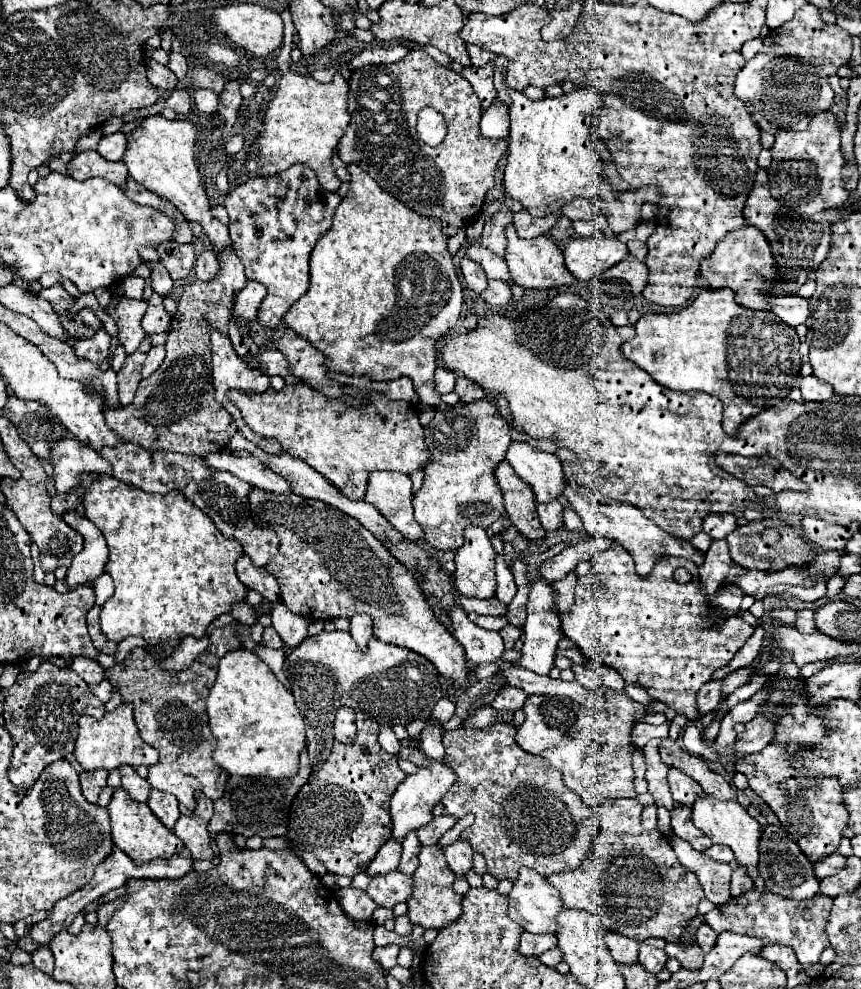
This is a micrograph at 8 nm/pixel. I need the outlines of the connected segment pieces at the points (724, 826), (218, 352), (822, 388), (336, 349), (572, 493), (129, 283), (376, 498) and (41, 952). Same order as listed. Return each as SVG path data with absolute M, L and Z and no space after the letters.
M701 795L699 801L695 801L693 809L693 823L707 835L713 839L713 843L725 843L735 851L735 859L739 861L739 865L747 867L747 873L757 879L757 859L759 859L759 837L763 827L747 813L747 809L739 803L739 801L719 801L717 797L711 795Z
M211 327L211 355L213 355L213 387L215 387L215 399L229 409L235 421L241 421L241 413L235 405L229 403L227 391L239 389L245 393L255 391L267 391L269 389L269 377L261 369L249 367L233 349L227 335L223 335L219 329Z
M813 375L803 377L799 389L801 389L805 401L827 401L827 399L833 397L833 389L825 383L817 381Z
M347 165L351 181L349 181L349 191L345 195L345 199L339 203L335 215L333 215L333 225L331 229L325 233L325 237L319 237L319 241L313 247L311 253L311 281L309 281L309 289L307 293L287 311L287 315L283 317L283 323L299 337L307 339L317 351L321 351L327 357L327 367L331 371L343 371L347 375L367 375L375 381L391 381L397 379L401 375L407 375L413 385L415 391L421 399L423 405L437 409L441 405L441 397L435 391L435 383L433 383L433 371L435 371L435 363L437 363L437 337L449 333L459 315L461 315L461 303L463 303L463 295L461 295L461 283L457 279L455 267L453 267L453 259L451 253L447 249L447 237L443 235L439 223L435 221L435 217L423 217L419 213L415 213L413 209L409 209L407 205L403 205L399 199L391 197L389 193L385 193L363 169L359 169L357 165Z
M565 481L563 487L563 499L575 509L575 513L581 517L587 533L591 535L599 535L599 537L609 537L615 539L617 543L621 543L635 559L635 567L639 575L647 575L651 573L655 559L661 555L675 555L675 557L685 557L691 559L693 563L701 565L703 563L703 553L697 551L689 541L673 537L671 533L659 529L651 519L647 519L643 515L643 511L635 505L619 505L619 503L611 503L611 505L603 505L603 503L593 503L589 499L589 491L579 487L579 483L575 481Z
M129 275L129 277L123 281L123 291L125 291L125 295L127 295L127 297L141 299L143 289L145 289L145 281L143 281L143 277Z
M375 471L367 481L365 501L371 503L405 539L423 539L423 529L413 517L411 479L397 471Z
M39 947L33 955L33 965L39 967L39 971L45 971L45 973L53 973L53 955L51 955L51 949L49 947Z

